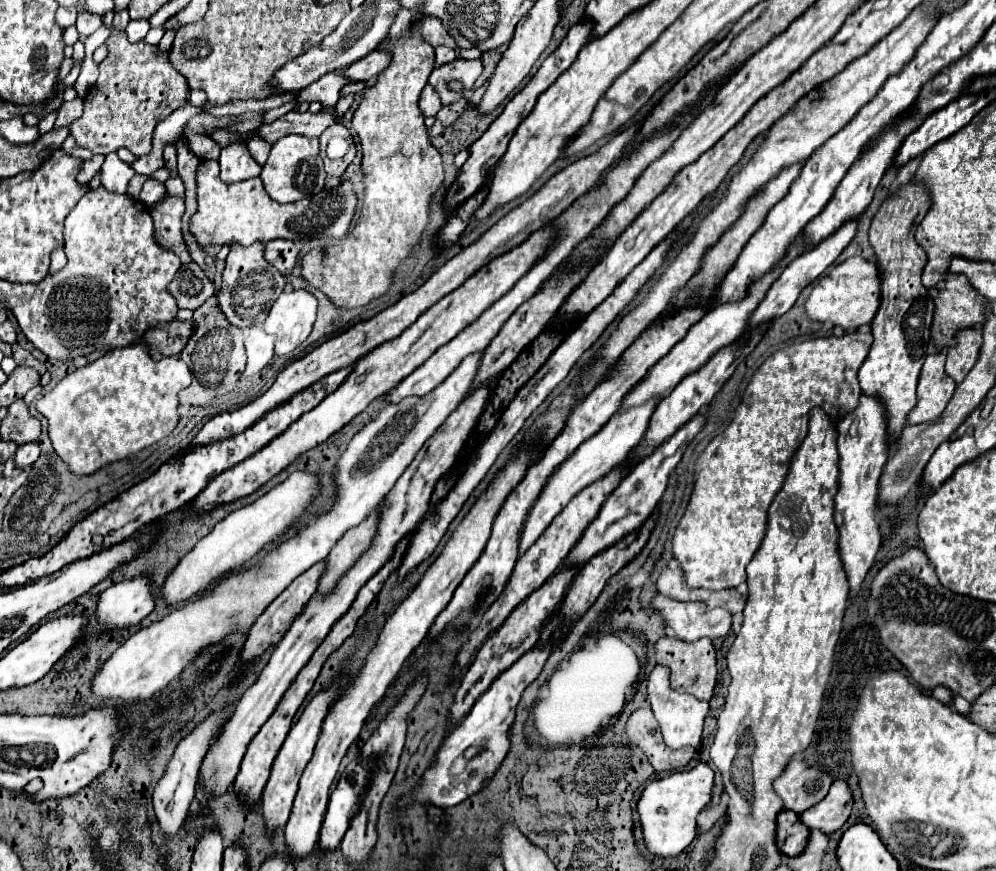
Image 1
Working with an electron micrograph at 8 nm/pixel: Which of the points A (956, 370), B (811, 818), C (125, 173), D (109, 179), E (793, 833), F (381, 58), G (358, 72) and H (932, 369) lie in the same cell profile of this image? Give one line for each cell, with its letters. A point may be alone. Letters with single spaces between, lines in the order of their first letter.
A
B
C D
E
F G
H

